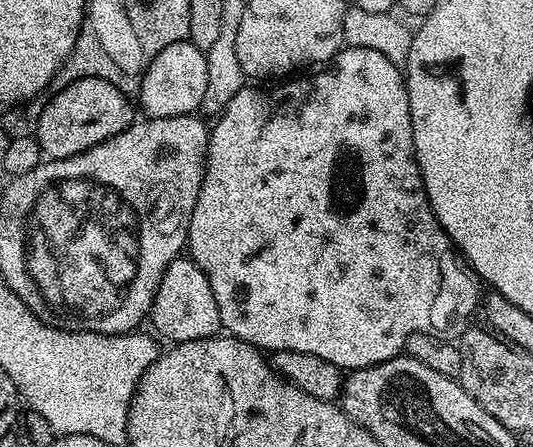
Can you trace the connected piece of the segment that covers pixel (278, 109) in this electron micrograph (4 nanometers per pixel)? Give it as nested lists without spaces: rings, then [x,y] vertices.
[[[344,46],[340,48],[338,54],[326,66],[320,67],[316,72],[319,73],[316,76],[309,77],[308,80],[291,78],[286,82],[276,83],[279,84],[276,88],[251,88],[251,86],[244,86],[237,94],[233,94],[233,98],[223,107],[222,112],[219,113],[217,119],[209,128],[207,165],[203,167],[203,181],[201,182],[201,190],[197,194],[197,206],[193,206],[193,218],[189,222],[185,248],[189,253],[190,259],[194,260],[195,265],[205,274],[205,278],[209,278],[209,286],[213,286],[213,298],[217,298],[220,325],[230,335],[237,337],[239,340],[249,342],[255,348],[266,350],[271,354],[284,352],[285,350],[297,350],[301,354],[317,354],[317,358],[325,358],[325,362],[333,362],[338,368],[344,370],[368,368],[386,360],[393,360],[400,355],[403,352],[403,347],[409,338],[409,334],[420,332],[421,334],[446,337],[448,334],[451,334],[447,332],[453,331],[454,328],[456,330],[462,329],[470,321],[467,319],[474,314],[475,308],[477,312],[477,309],[480,307],[481,292],[479,296],[478,290],[475,289],[475,284],[477,285],[476,277],[465,267],[464,261],[457,255],[456,249],[453,247],[450,238],[448,238],[447,231],[437,222],[437,218],[431,209],[431,204],[427,200],[427,191],[423,189],[423,179],[419,173],[419,163],[415,157],[415,147],[413,146],[413,126],[411,125],[411,115],[409,114],[407,81],[400,65],[394,64],[389,58],[385,58],[385,54],[377,54],[377,50]]]

